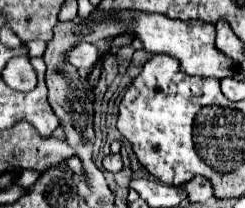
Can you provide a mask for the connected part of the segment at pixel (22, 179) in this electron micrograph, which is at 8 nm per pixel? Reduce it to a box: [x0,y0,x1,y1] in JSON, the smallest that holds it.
[16,170,42,187]

